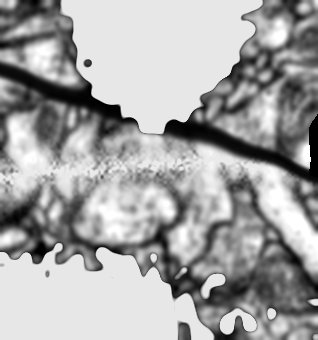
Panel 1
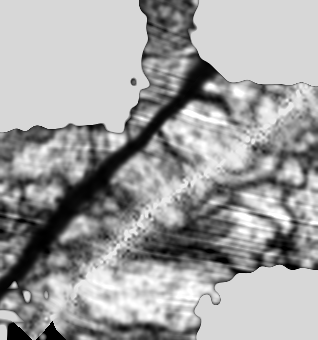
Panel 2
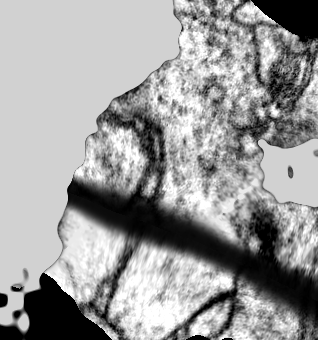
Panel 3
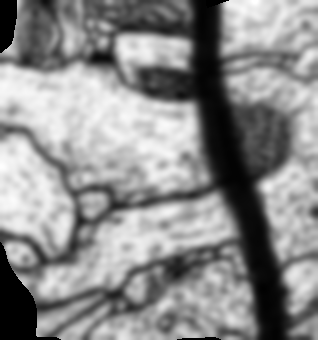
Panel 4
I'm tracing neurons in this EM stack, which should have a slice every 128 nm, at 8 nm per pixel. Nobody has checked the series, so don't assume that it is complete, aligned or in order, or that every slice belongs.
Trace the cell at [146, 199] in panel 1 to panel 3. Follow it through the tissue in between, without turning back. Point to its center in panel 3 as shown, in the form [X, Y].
[113, 167]

